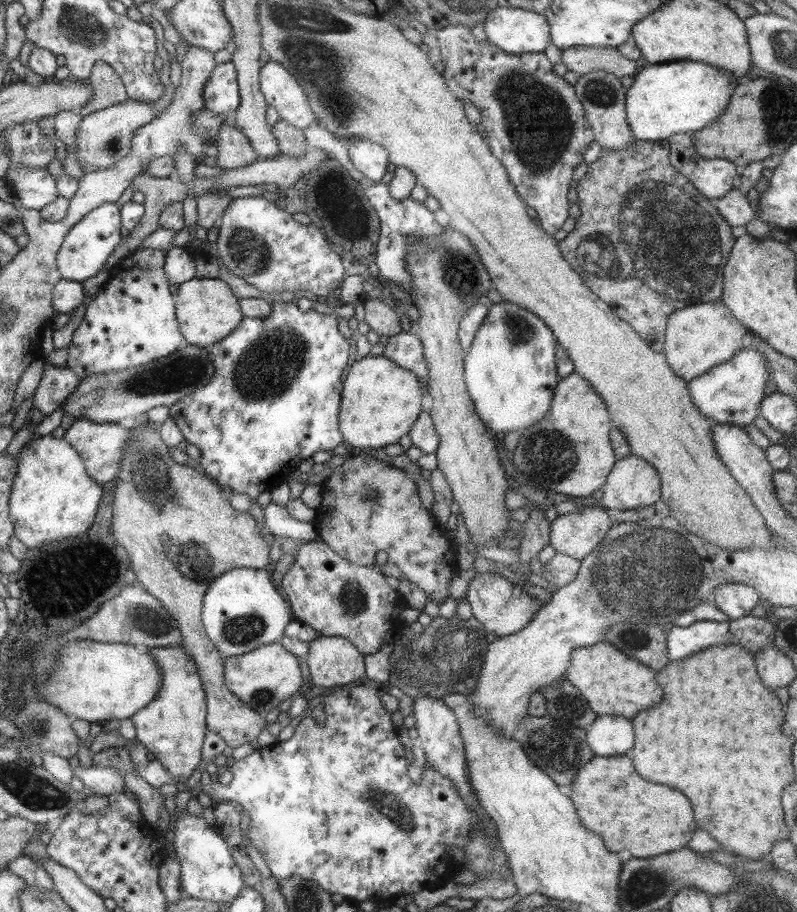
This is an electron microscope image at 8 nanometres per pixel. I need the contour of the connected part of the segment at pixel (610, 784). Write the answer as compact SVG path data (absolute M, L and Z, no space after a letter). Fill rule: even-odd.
M626 755L595 756L578 772L573 782L569 798L576 806L580 822L588 830L600 834L610 852L620 852L626 848L634 858L650 858L684 848L684 844L692 838L686 834L696 832L694 812L688 798L678 790L640 778L632 766L632 760ZM600 778L602 794L598 788Z

